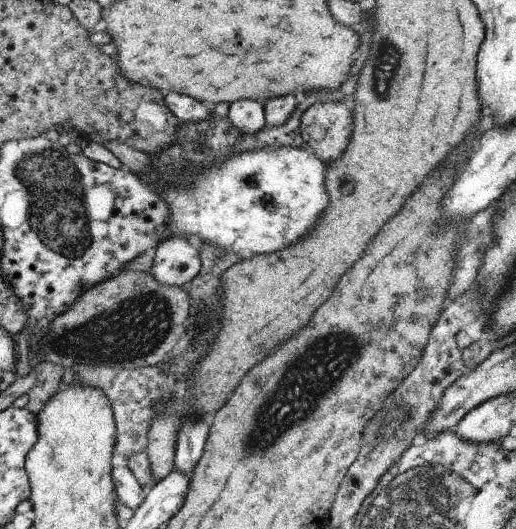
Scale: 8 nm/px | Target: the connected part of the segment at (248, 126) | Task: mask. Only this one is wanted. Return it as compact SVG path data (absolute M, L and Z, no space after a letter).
M234 101L228 106L226 117L230 127L240 129L242 133L254 135L264 126L263 105L258 101Z

